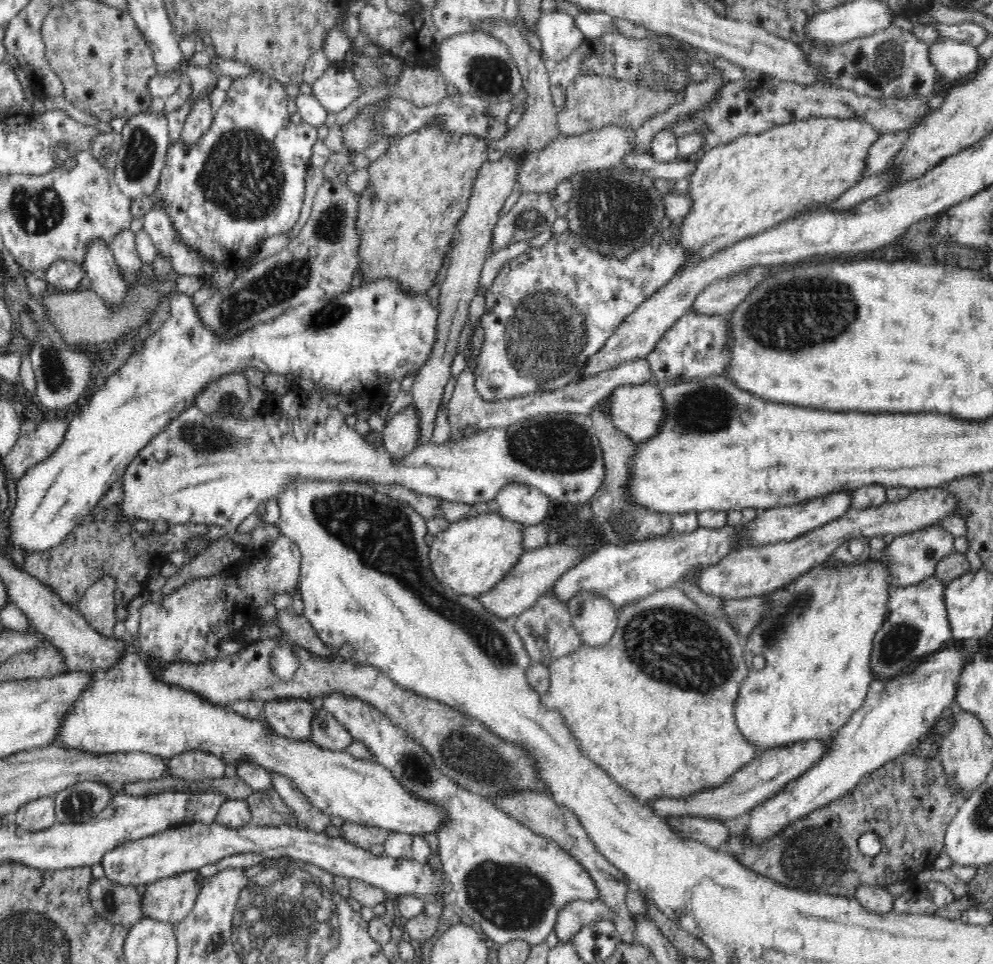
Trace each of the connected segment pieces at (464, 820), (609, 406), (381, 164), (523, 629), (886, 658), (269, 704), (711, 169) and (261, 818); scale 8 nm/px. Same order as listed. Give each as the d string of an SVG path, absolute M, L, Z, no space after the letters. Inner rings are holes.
M342 691L328 692L319 696L318 700L327 713L349 730L354 741L364 743L372 751L373 760L388 768L406 790L449 808L452 824L449 829L442 829L437 834L440 841L440 865L452 884L452 902L466 921L475 925L488 939L492 939L498 946L520 939L525 940L530 948L534 947L545 942L548 934L555 928L558 914L566 905L574 901L600 900L601 892L581 862L576 861L554 840L535 834L505 814L495 806L494 800L487 800L456 785L434 764L426 749L411 739L403 728L393 725L382 711L361 698Z
M654 382L646 384L624 384L617 386L604 400L604 413L620 433L624 433L635 443L642 442L654 435L663 425L662 387Z
M428 124L428 126L425 126L418 133L408 134L407 136L400 137L398 140L392 141L387 151L369 164L367 170L369 172L369 185L357 197L358 210L355 215L355 232L359 233L359 247L356 251L356 256L359 257L359 265L357 266L356 273L362 274L364 284L374 281L394 281L396 285L399 285L400 289L403 289L404 293L415 294L426 294L432 288L435 284L436 274L438 274L449 245L452 243L452 236L456 232L456 225L460 218L462 218L466 208L468 208L478 171L484 163L488 162L488 146L490 147L490 140L480 139L472 135L450 135L446 131L438 131L438 126L435 126L435 124Z
M552 588L544 591L530 609L513 618L512 625L522 639L531 663L540 663L548 667L555 658L569 655L583 644L581 635L572 624L567 606L562 603Z
M935 574L920 584L892 588L887 598L882 626L873 640L870 666L880 679L902 675L902 670L918 658L940 650L952 638L950 623L943 605L945 582Z
M298 698L272 699L265 701L260 710L260 720L270 722L280 736L292 741L310 739L316 710L311 701Z
M808 117L796 122L786 123L784 125L776 125L775 128L763 131L762 134L745 134L732 142L725 145L718 145L699 155L696 160L696 166L691 174L689 181L690 185L687 190L687 195L692 199L690 210L686 216L682 218L678 226L676 234L677 242L680 248L683 249L683 262L679 264L679 270L675 271L676 276L679 276L690 265L696 265L697 262L708 260L713 254L720 253L727 246L736 244L745 238L760 234L766 229L776 226L778 223L790 219L794 214L801 214L805 209L809 209L811 205L828 205L832 201L852 188L863 176L865 169L865 160L867 157L868 147L878 138L880 133L876 129L859 118L846 118L844 120L835 119L832 117Z
M274 788L253 791L245 800L251 812L251 824L264 827L280 827L289 824L298 827L299 822L291 809Z

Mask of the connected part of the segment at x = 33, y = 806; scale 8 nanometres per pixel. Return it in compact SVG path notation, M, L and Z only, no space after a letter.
M42 797L22 806L15 814L20 828L36 832L52 827L57 822L54 797Z

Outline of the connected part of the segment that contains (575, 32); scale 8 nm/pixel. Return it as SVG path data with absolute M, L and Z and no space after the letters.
M553 11L542 13L535 22L535 32L540 38L542 45L541 56L546 60L555 60L559 62L568 58L585 40L584 35L575 26L573 16L567 13Z

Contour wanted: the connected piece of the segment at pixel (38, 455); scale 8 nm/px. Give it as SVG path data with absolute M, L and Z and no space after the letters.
M51 417L38 423L34 432L18 437L10 452L2 457L7 483L12 487L26 472L46 460L62 444L66 421Z

